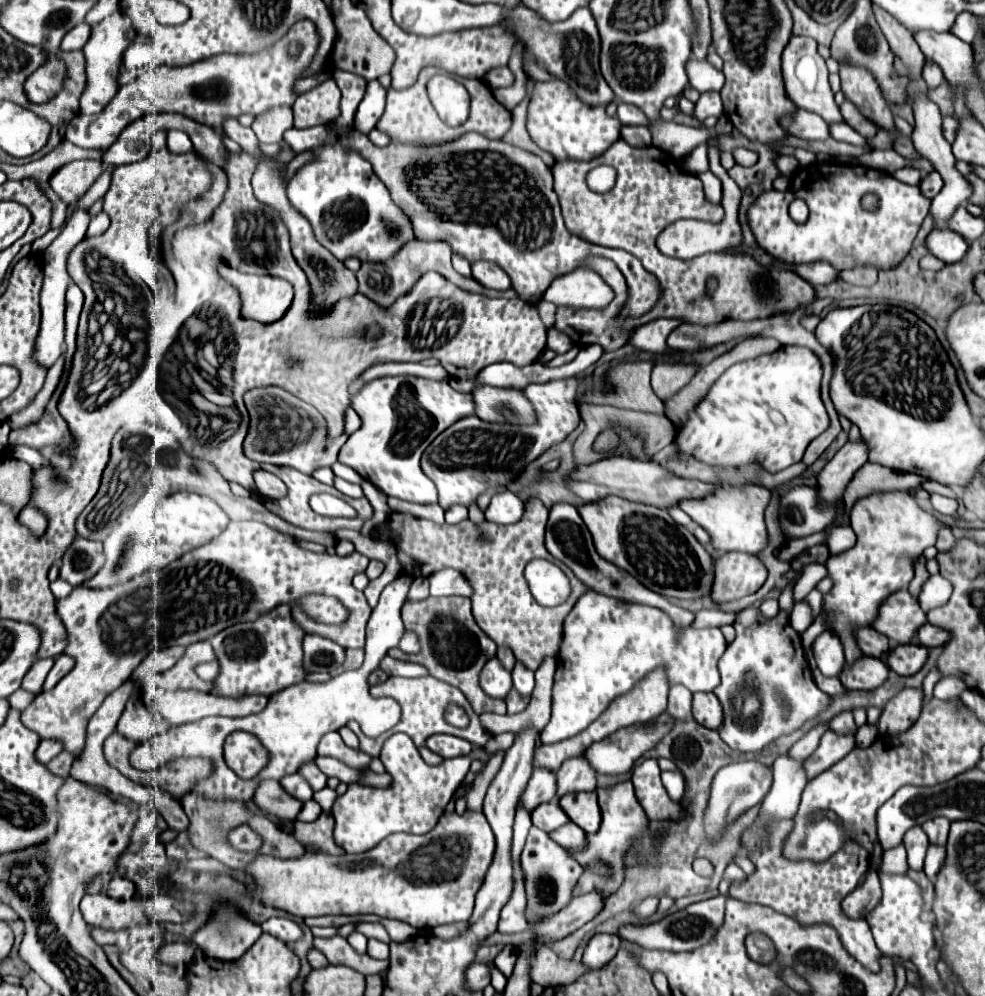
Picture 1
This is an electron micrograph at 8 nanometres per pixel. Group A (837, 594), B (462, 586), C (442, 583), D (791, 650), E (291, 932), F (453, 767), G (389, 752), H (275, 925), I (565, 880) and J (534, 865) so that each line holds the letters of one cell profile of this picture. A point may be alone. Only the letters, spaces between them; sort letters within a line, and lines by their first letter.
A
B C
D
E H
F G
I J

